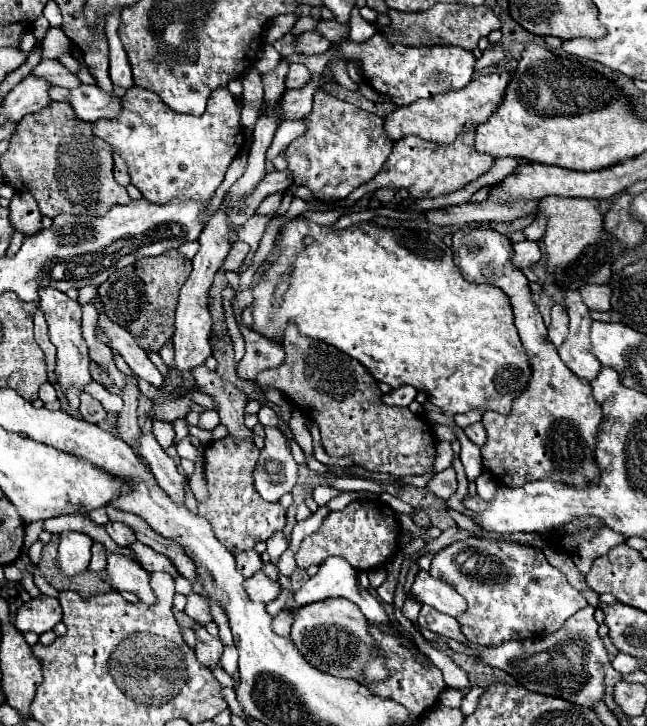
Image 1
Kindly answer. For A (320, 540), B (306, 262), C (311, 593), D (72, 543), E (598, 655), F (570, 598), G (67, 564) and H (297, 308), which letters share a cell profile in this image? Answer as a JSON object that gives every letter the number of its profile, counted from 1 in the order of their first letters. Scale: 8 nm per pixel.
{"A":1,"B":2,"C":3,"D":4,"E":5,"F":6,"G":4,"H":2}

